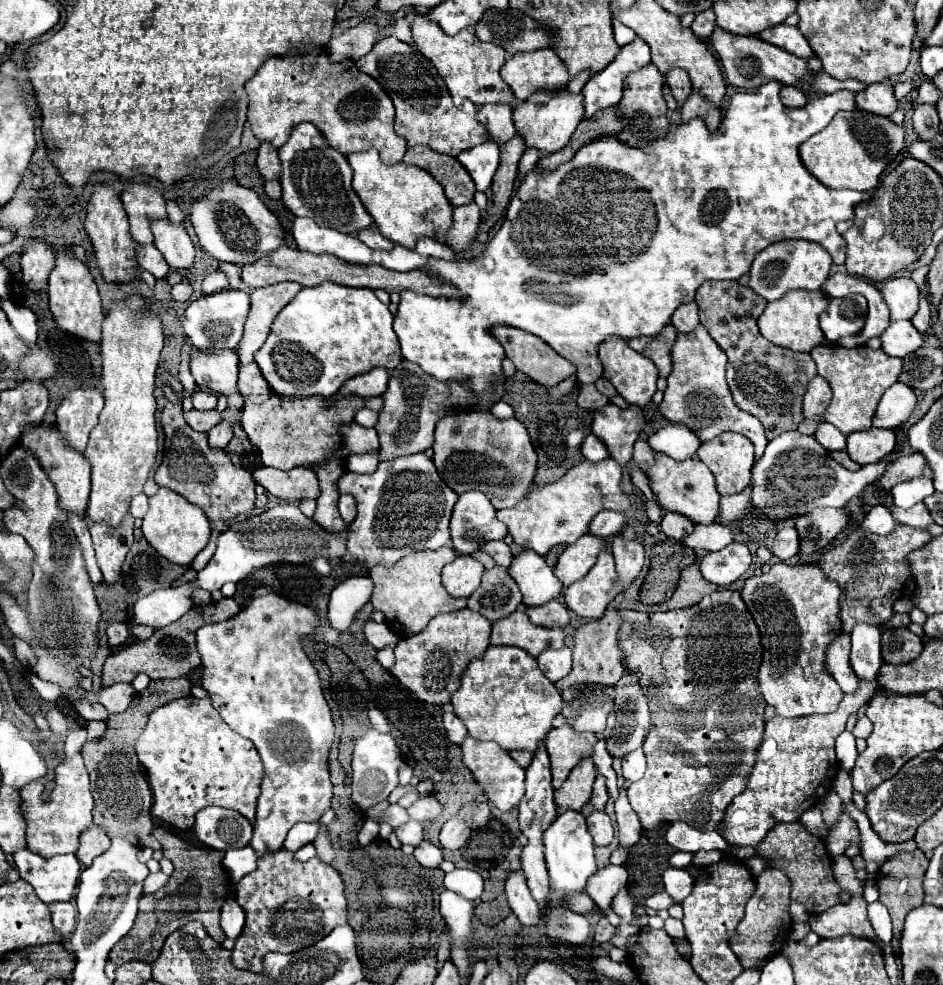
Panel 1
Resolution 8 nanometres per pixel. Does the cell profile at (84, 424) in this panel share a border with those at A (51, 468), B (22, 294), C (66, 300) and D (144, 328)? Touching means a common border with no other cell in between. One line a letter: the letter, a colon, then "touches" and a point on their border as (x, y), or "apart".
A: touches (67, 440)
B: touches (67, 394)
C: apart
D: touches (97, 418)

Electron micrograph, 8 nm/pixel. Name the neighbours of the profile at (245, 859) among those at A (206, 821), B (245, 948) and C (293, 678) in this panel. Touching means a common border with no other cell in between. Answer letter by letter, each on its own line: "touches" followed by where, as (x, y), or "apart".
A: touches (236, 848)
B: touches (250, 872)
C: touches (254, 849)

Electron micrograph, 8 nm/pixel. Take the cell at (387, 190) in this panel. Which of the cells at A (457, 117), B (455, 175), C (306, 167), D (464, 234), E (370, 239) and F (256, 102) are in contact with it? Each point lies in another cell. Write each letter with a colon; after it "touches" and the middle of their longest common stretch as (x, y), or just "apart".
A: apart
B: touches (434, 178)
C: touches (356, 192)
D: touches (448, 229)
E: touches (382, 234)
F: touches (378, 156)

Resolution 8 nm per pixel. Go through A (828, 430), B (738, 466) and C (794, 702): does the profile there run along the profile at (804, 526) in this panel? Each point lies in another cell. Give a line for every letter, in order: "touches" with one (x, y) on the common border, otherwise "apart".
A: apart
B: apart
C: touches (807, 563)

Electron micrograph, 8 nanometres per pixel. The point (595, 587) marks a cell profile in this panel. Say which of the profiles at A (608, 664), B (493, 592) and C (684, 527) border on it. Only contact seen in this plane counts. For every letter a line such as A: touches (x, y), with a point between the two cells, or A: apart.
A: touches (607, 608)
B: apart
C: apart

